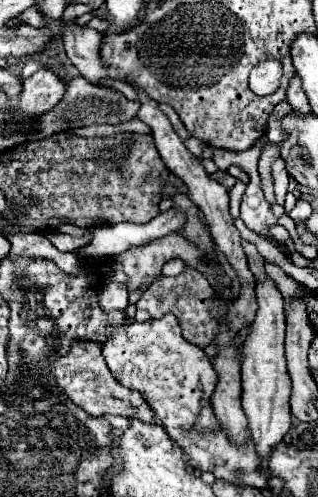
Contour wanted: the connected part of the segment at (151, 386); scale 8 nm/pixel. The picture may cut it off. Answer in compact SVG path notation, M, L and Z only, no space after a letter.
M164 315L162 319L150 319L144 323L124 319L124 323L120 325L106 327L106 333L108 333L108 341L102 343L102 355L106 357L106 363L114 379L128 389L136 389L146 399L146 403L152 407L156 415L156 421L166 429L170 439L174 439L174 443L178 443L178 447L182 449L188 465L200 471L210 471L216 475L216 479L224 479L224 481L232 481L236 471L242 471L246 475L258 475L260 457L254 451L254 443L250 441L242 447L234 447L224 435L224 431L220 429L210 409L210 395L214 391L218 375L212 369L212 363L206 357L206 353L194 343L184 341L174 315Z

